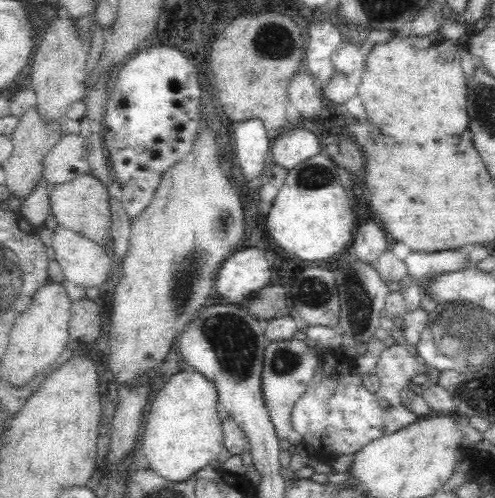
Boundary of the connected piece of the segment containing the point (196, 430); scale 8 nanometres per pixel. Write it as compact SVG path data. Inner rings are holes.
M187 364L186 369L170 376L151 402L150 411L145 417L146 429L141 452L148 459L149 467L164 478L180 482L188 480L204 466L216 464L216 456L225 448L223 420L218 417L216 409L219 400L217 386L196 370L195 366Z

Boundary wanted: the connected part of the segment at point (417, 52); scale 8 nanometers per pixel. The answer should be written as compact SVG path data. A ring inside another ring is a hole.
M432 32L422 38L399 35L382 50L366 54L360 98L370 124L398 144L460 138L471 124L466 112L467 79L456 49L455 43Z

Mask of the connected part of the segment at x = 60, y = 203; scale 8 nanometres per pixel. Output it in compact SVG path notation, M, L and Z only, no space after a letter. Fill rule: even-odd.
M88 173L78 174L68 182L54 183L49 196L51 210L61 226L73 228L103 245L111 236L113 224L112 196L107 181Z

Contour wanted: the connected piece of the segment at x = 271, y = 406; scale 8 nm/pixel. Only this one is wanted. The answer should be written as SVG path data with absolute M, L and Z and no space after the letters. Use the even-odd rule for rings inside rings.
M292 338L284 342L270 342L266 347L262 389L264 389L265 405L276 426L276 434L281 439L287 439L291 443L299 441L298 431L292 421L292 412L297 400L306 394L317 366L318 357L306 341Z

